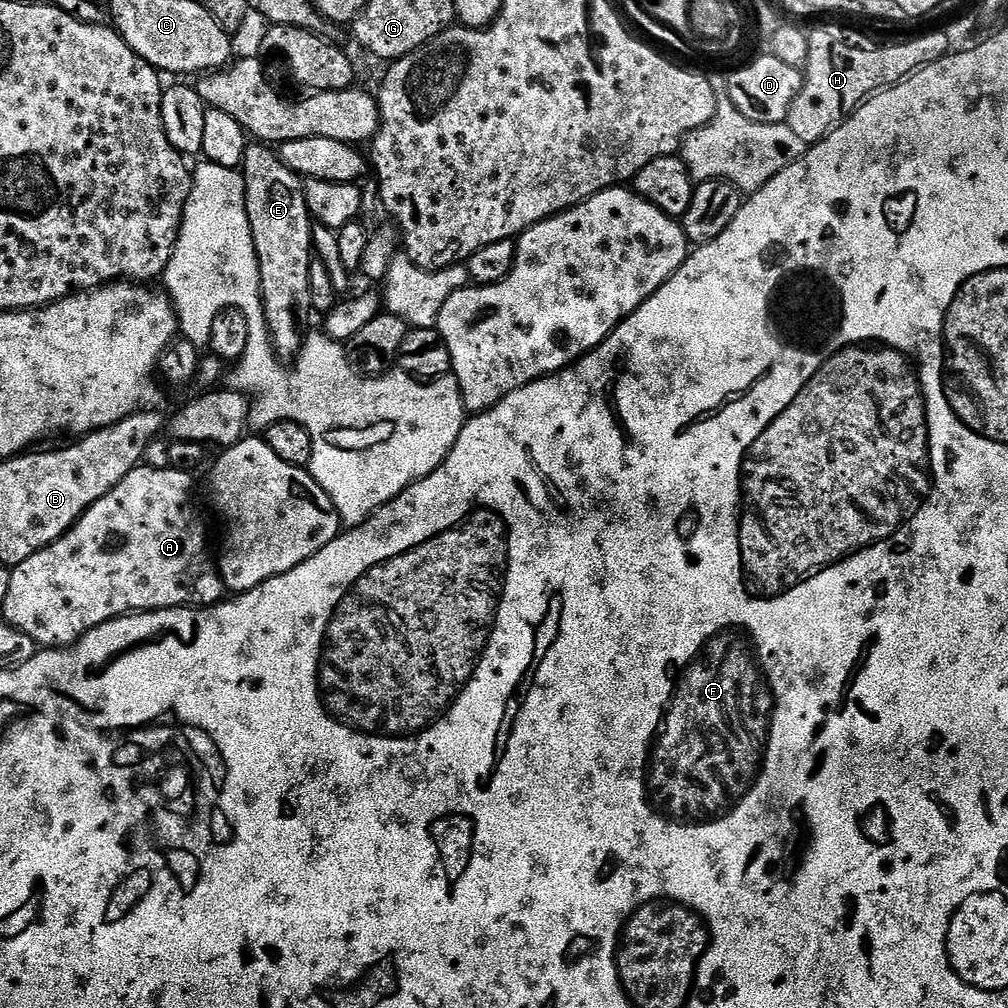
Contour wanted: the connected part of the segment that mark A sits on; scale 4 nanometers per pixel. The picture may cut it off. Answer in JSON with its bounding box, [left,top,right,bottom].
[2,466,226,649]

